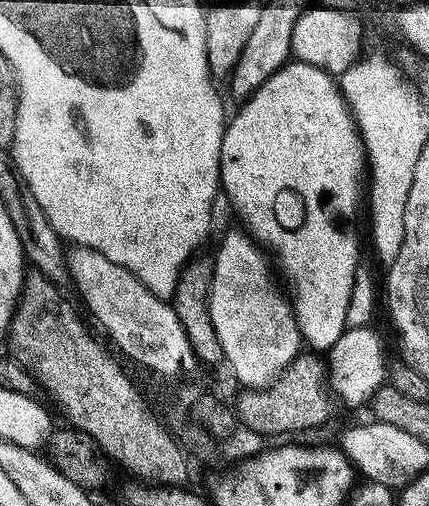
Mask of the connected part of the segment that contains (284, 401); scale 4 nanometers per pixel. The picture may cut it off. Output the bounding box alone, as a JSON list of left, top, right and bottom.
[236,353,336,435]

